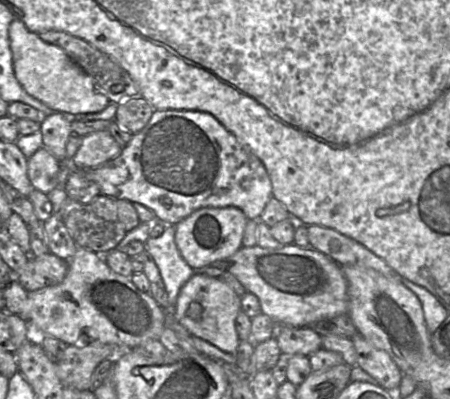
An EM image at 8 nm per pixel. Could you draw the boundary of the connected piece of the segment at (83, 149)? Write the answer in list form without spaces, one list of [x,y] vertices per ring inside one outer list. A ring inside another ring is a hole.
[[[108,130],[96,131],[82,137],[72,161],[76,169],[86,170],[115,159],[122,149]]]

